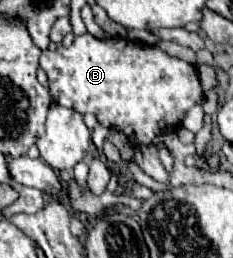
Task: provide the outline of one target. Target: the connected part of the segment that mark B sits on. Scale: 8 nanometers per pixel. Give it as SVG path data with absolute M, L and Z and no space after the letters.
M83 34L77 36L69 48L59 46L57 50L45 50L41 54L41 68L47 72L51 96L59 106L83 114L91 112L105 128L121 128L133 146L151 144L157 134L173 132L185 112L203 100L203 90L191 64L167 56L157 46L139 46L129 40L97 40L91 34Z

